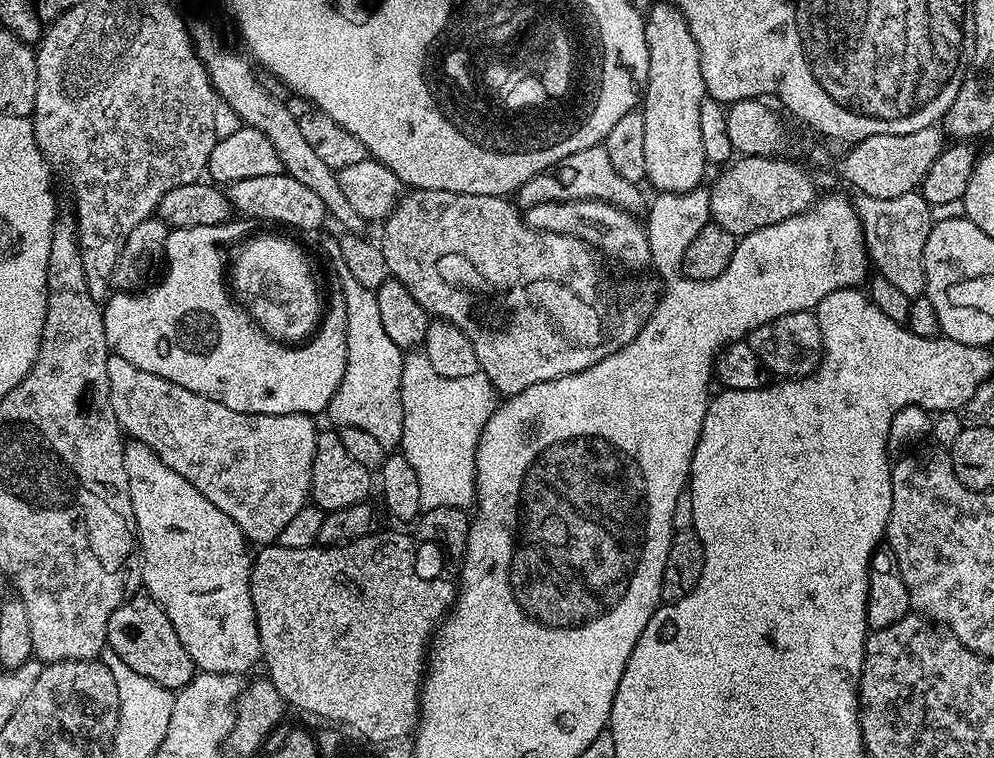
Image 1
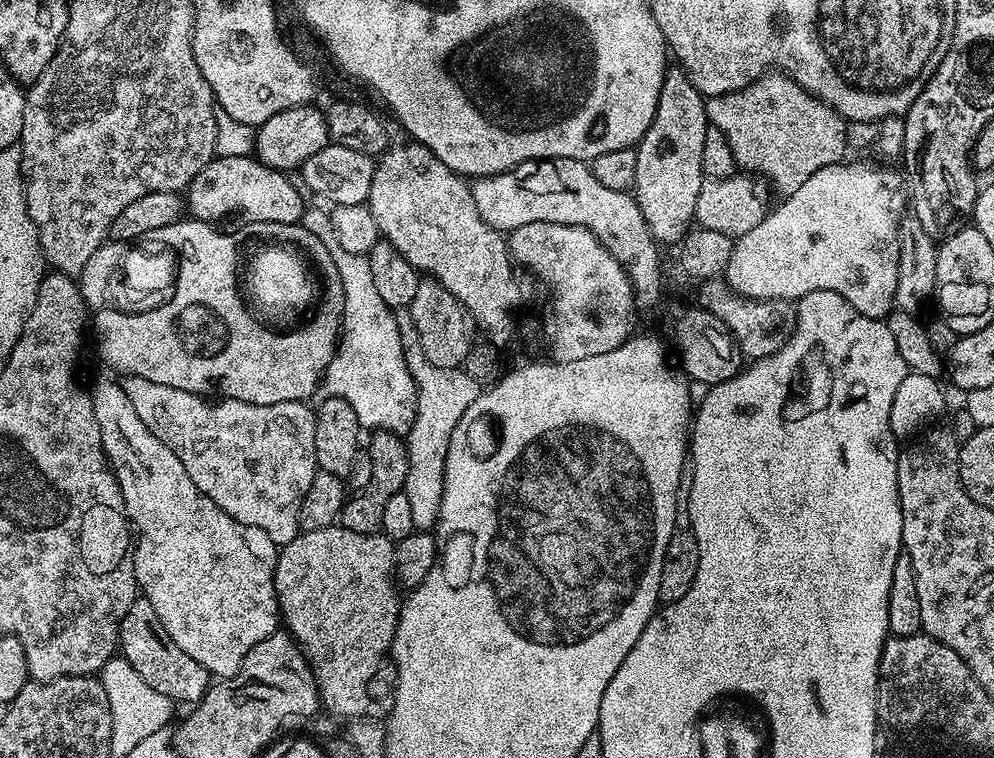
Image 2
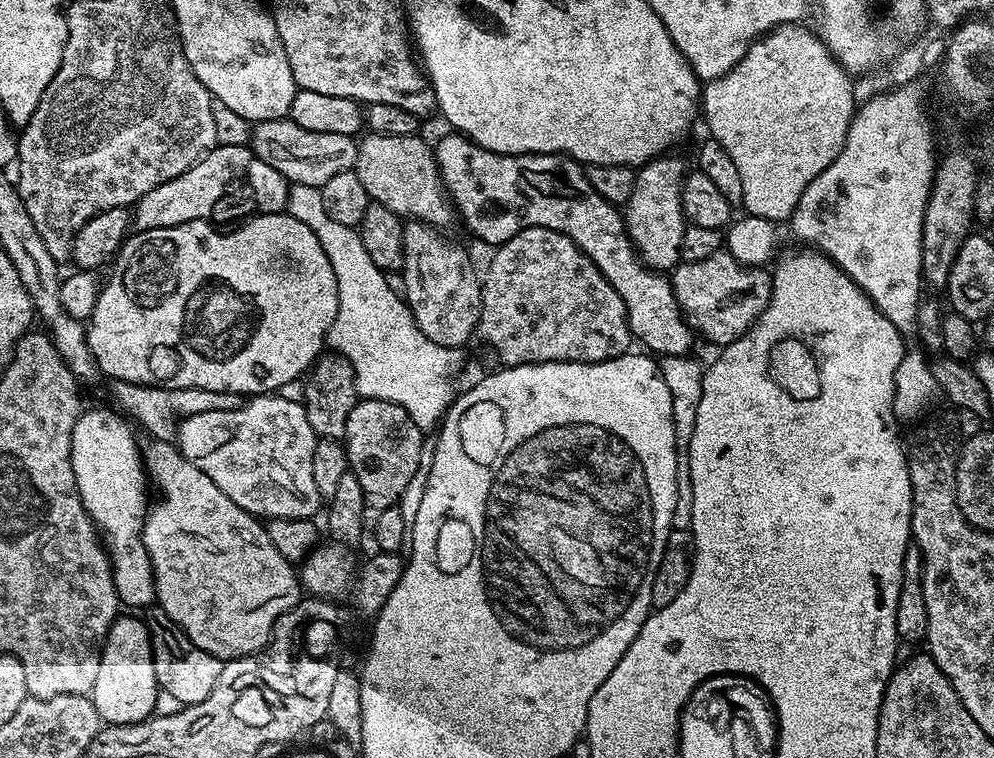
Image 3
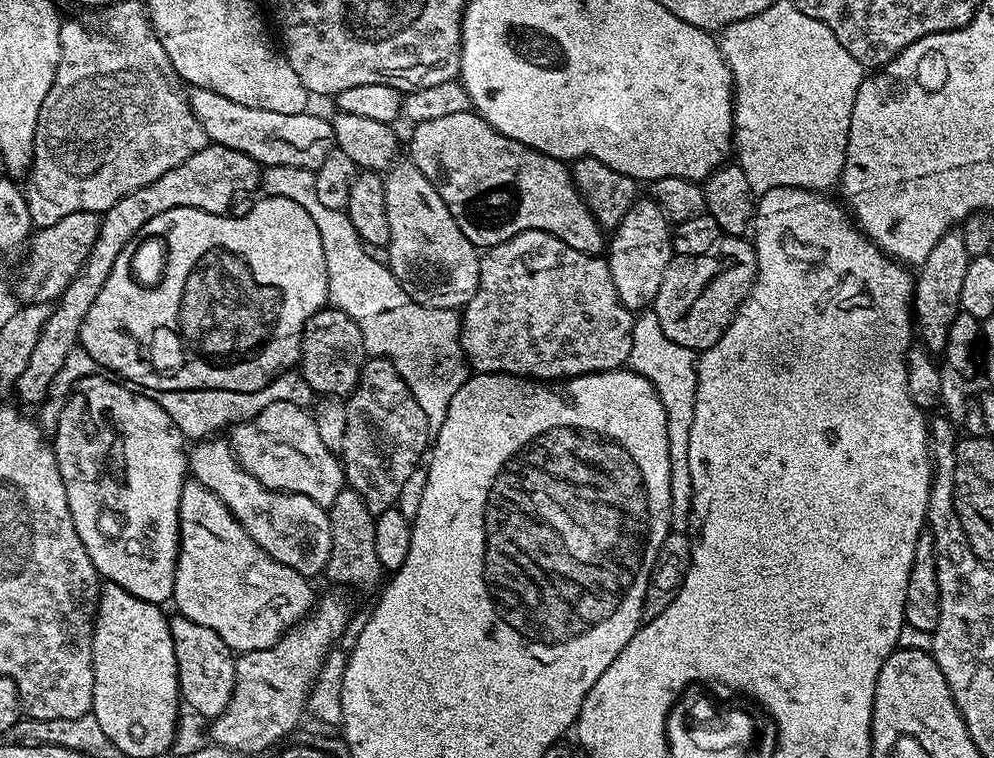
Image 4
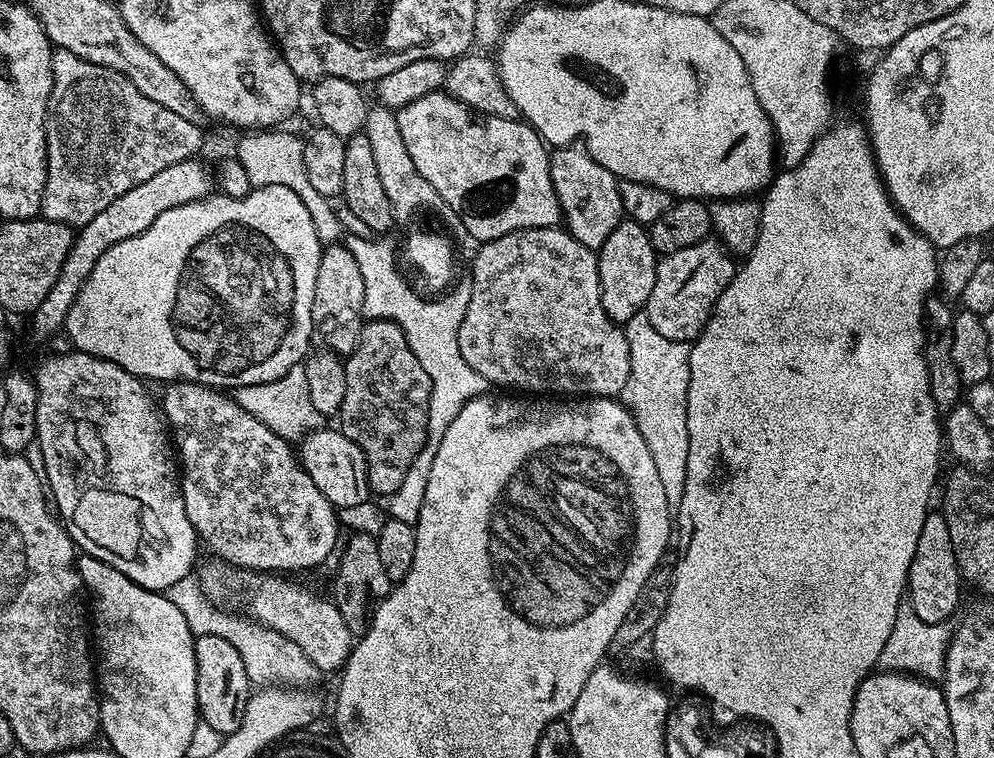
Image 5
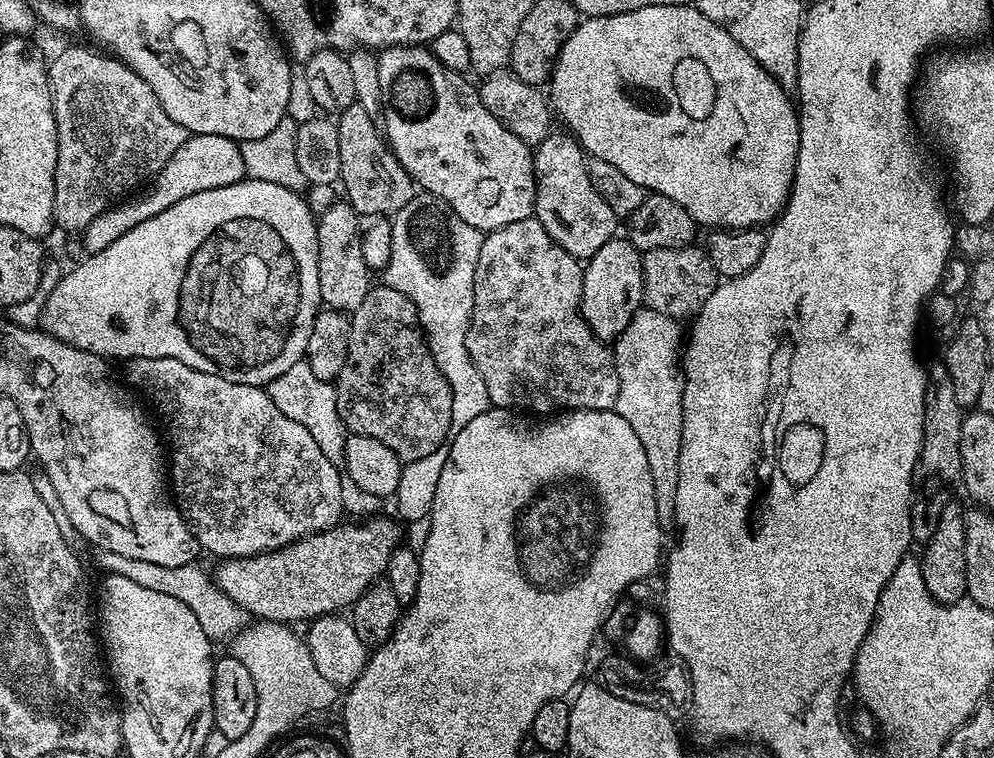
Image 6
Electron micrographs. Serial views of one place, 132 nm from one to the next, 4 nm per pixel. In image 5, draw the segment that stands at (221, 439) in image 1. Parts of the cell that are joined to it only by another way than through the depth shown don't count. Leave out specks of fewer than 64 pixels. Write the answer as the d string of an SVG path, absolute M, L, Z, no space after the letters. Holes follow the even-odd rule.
M321 426L315 432L304 437L298 444L298 459L300 465L314 478L314 486L326 494L326 498L337 510L343 508L360 508L370 500L368 491L368 467L366 458L360 447L346 434L335 427Z

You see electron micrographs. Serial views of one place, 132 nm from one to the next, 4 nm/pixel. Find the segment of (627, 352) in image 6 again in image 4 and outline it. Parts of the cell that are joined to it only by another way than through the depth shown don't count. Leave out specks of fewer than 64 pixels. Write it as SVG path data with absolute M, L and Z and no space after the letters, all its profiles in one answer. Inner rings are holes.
M645 310L632 321L632 345L628 364L658 394L662 410L666 410L666 438L670 450L670 528L674 532L687 533L692 520L692 479L690 478L690 426L694 426L694 402L696 401L696 362L693 349L678 346L666 338L662 322L654 310Z

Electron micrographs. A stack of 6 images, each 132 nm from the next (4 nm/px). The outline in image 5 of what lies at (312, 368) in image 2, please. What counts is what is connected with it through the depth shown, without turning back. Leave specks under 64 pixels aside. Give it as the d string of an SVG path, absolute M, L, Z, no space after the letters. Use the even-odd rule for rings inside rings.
M286 186L253 188L250 194L246 194L246 198L213 194L205 200L186 202L186 206L174 206L174 210L158 214L158 218L154 218L154 222L146 230L142 230L142 234L118 242L118 246L110 246L110 250L106 250L106 254L98 258L98 266L90 270L90 278L86 278L74 306L70 308L63 329L73 340L75 351L112 360L122 366L122 370L132 376L139 376L145 382L164 380L163 382L206 384L217 390L235 390L262 382L274 382L291 368L297 367L309 355L308 343L314 340L314 282L318 282L321 251L322 245L314 230L310 210L306 210L306 206L302 206L302 198L298 198L294 190L286 190Z

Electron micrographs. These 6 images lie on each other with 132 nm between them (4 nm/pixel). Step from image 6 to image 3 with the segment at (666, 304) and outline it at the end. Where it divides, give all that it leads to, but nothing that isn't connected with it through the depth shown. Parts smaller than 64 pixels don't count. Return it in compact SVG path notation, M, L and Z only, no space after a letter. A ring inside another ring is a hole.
M727 250L698 262L681 262L670 272L672 289L685 320L716 346L733 344L763 314L772 297L772 278L767 267L743 264Z

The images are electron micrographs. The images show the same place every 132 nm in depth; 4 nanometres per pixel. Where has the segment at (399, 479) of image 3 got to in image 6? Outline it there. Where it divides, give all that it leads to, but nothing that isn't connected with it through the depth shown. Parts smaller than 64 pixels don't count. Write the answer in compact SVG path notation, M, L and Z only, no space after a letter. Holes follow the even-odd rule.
M373 286L368 289L366 298L362 298L362 306L358 306L351 317L350 350L334 381L338 414L345 428L353 436L378 438L378 442L390 446L390 450L398 454L401 462L425 460L433 452L441 451L453 431L450 426L452 391L430 354L414 302L393 288Z

